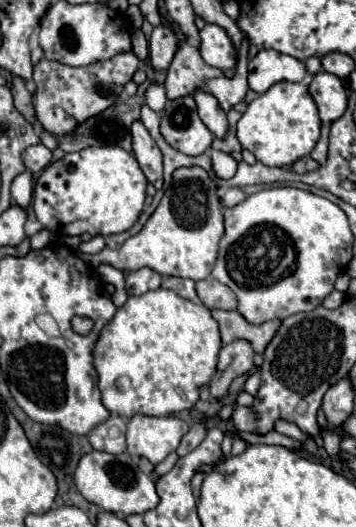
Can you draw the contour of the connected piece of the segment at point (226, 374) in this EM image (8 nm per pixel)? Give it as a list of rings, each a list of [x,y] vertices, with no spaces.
[[[235,340],[221,348],[217,372],[209,384],[209,392],[213,400],[221,400],[227,394],[229,384],[237,376],[253,370],[253,356],[255,356],[253,348],[251,344],[247,344],[247,340]]]

